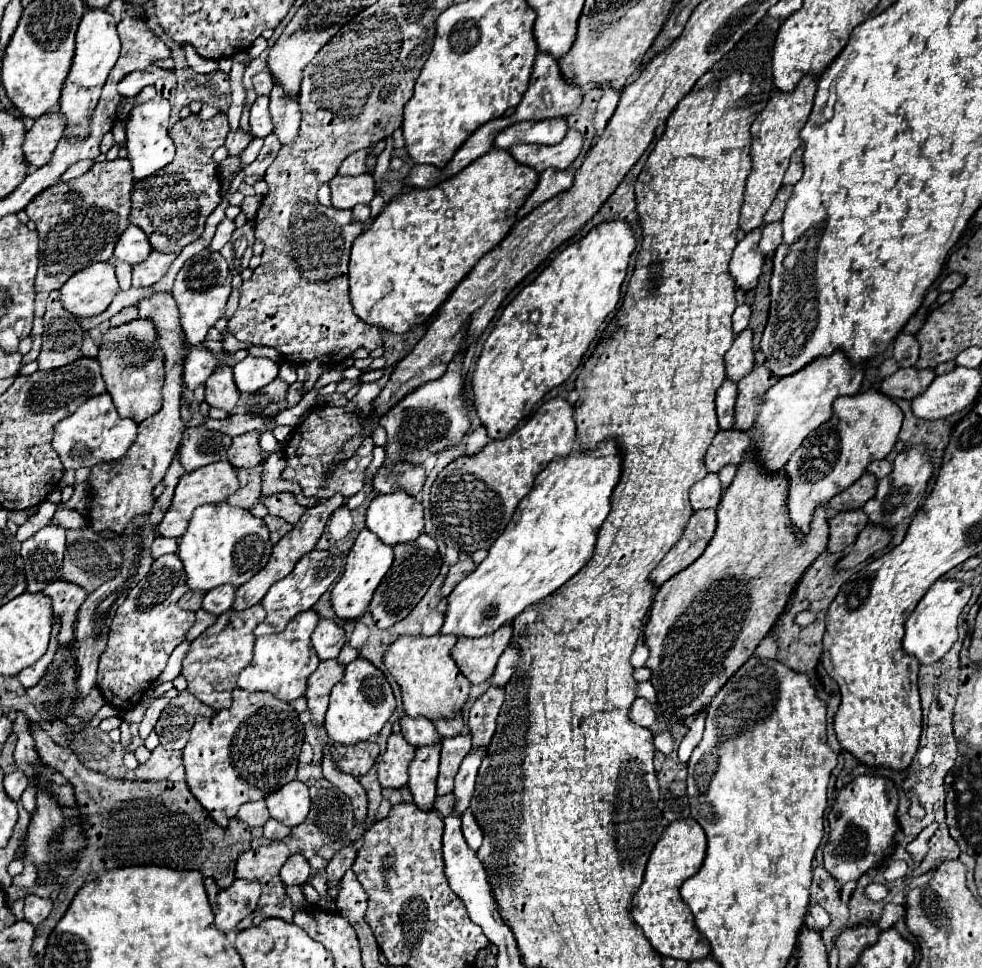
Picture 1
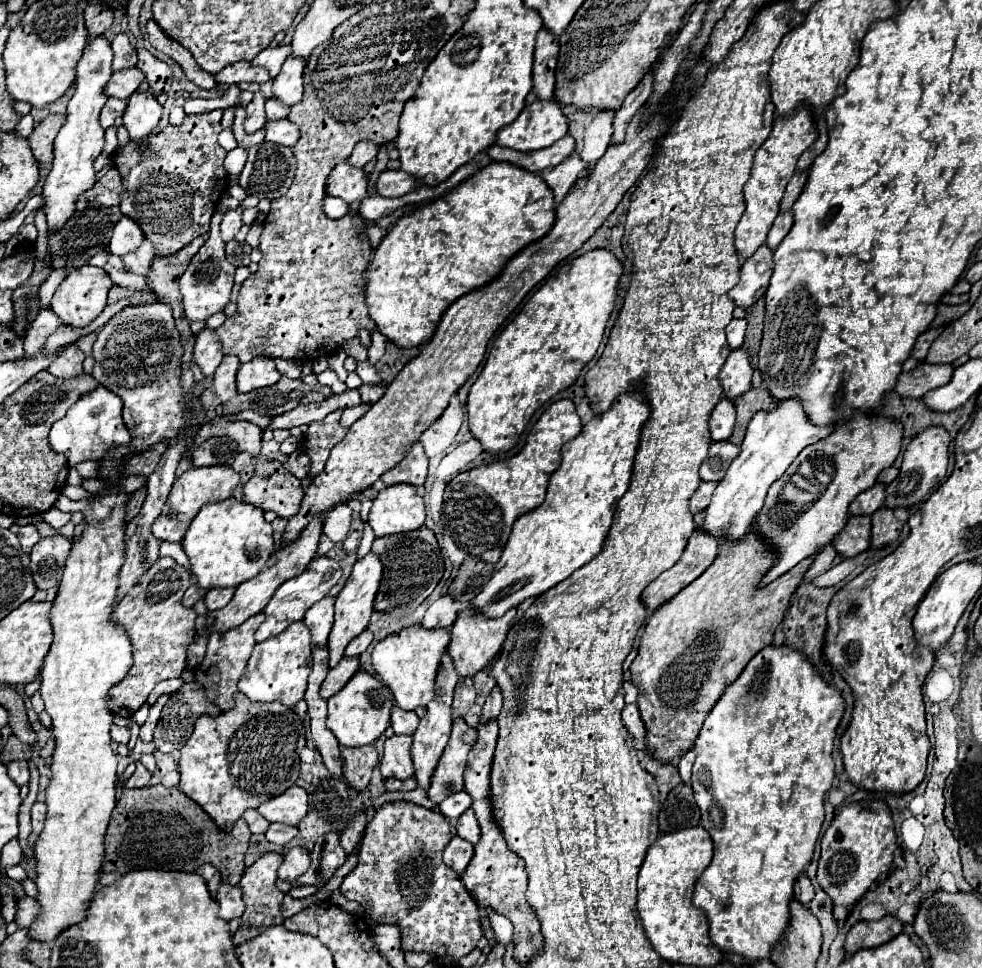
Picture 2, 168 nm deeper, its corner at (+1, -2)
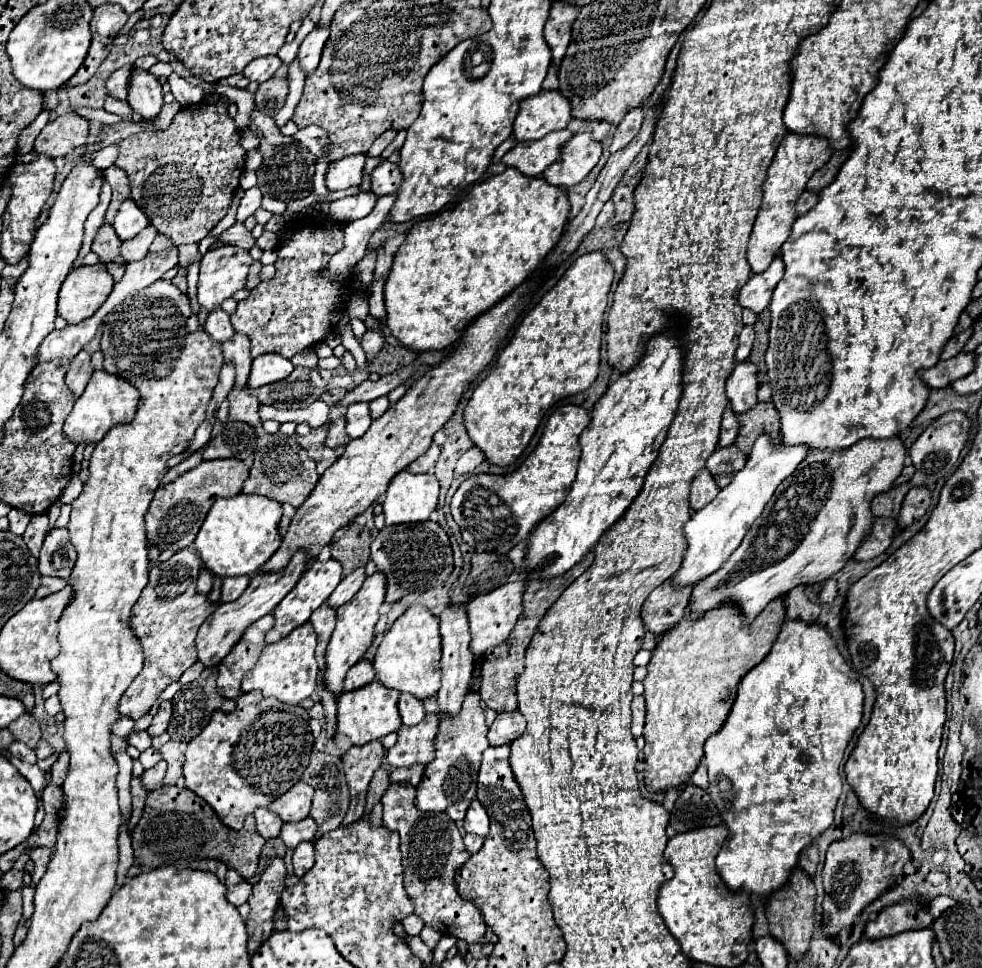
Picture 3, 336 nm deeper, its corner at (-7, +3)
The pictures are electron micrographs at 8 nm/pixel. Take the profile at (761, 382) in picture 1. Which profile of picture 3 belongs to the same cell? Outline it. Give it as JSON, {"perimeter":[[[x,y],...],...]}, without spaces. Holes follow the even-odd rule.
{"perimeter":[[[757,403],[753,407],[753,411],[747,411],[745,415],[739,415],[739,435],[735,445],[741,447],[741,451],[745,455],[751,453],[751,447],[755,443],[755,439],[763,433],[773,435],[773,443],[779,441],[779,419],[777,419],[777,411],[773,407],[773,403]]]}

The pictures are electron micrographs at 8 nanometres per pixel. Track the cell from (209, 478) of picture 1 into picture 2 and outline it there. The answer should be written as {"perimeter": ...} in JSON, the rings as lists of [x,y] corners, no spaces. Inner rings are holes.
{"perimeter":[[[207,466],[207,468],[191,468],[191,472],[185,472],[183,476],[179,476],[171,488],[169,500],[165,502],[165,508],[161,512],[161,516],[153,522],[151,532],[159,538],[159,540],[167,540],[167,542],[181,542],[187,526],[191,524],[191,520],[197,516],[199,508],[203,504],[209,502],[221,502],[227,500],[235,486],[239,484],[239,474],[231,468],[231,466]]]}

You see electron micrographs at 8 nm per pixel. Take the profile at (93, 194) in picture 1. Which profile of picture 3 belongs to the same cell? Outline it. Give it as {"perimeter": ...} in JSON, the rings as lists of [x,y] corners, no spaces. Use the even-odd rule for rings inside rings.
{"perimeter":[[[111,165],[107,171],[105,171],[105,179],[109,181],[109,185],[113,187],[113,201],[105,213],[105,221],[113,221],[119,205],[129,197],[129,179],[125,175],[123,169],[119,169],[117,165]]]}

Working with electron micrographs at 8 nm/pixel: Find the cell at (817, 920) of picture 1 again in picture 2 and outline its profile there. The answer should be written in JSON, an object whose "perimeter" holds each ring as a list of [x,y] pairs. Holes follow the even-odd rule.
{"perimeter":[[[801,874],[797,884],[795,884],[795,898],[803,904],[803,906],[809,906],[811,900],[815,896],[815,890],[813,890],[813,884],[811,880],[807,878],[807,874]]]}

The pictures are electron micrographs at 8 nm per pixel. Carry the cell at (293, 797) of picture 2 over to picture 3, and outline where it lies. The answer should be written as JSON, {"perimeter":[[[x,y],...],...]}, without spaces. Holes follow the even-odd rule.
{"perimeter":[[[295,783],[287,793],[283,793],[279,799],[275,799],[269,809],[277,813],[283,821],[301,821],[309,815],[313,799],[313,787],[305,783]]]}

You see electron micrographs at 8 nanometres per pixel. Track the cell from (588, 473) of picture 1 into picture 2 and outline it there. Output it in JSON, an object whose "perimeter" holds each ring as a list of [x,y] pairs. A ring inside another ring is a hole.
{"perimeter":[[[633,388],[621,394],[611,410],[593,416],[581,434],[561,448],[561,464],[551,474],[545,502],[515,520],[493,576],[473,596],[471,608],[477,614],[501,618],[507,610],[517,608],[527,598],[541,596],[597,556],[607,538],[617,500],[629,486],[633,456],[647,416],[645,396]]]}

